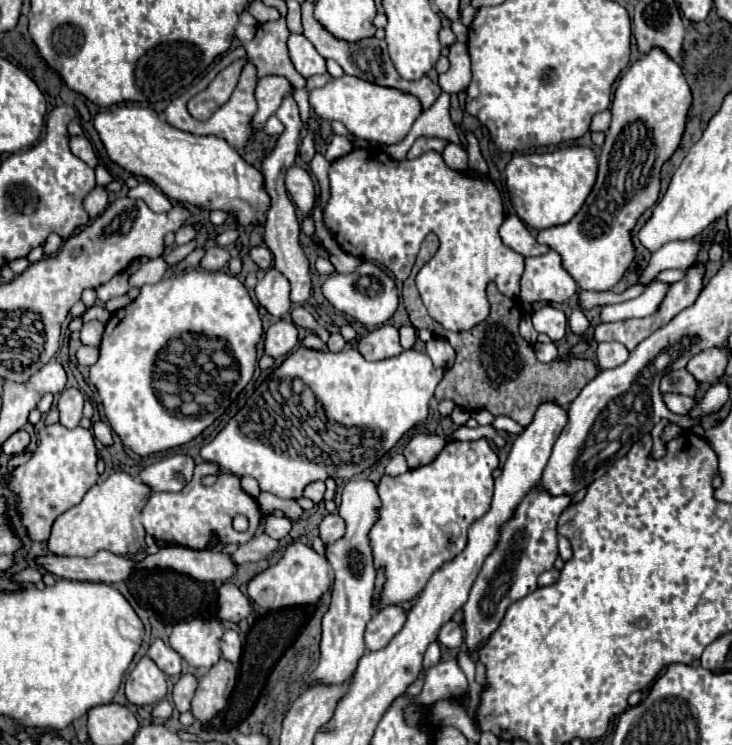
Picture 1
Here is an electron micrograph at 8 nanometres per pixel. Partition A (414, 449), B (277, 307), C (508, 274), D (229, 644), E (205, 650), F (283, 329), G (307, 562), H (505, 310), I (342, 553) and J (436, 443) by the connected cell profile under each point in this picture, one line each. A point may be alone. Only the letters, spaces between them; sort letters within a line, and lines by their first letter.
A J
B
C
D
E
F
G
H
I

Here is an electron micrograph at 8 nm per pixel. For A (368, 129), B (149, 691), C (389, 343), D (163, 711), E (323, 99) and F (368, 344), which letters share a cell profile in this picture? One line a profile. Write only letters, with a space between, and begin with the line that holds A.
A E
B
C F
D

